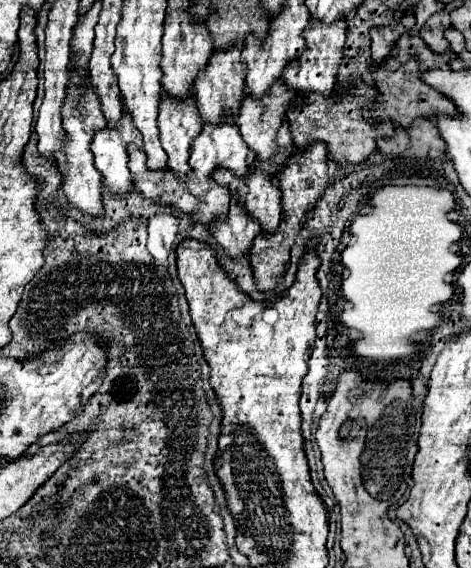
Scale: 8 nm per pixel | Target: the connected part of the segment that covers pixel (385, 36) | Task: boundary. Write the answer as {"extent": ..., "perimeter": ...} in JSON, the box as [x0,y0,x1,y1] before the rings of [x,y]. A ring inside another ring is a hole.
{"extent":[370,21,406,65],"perimeter":[[[392,21],[390,25],[372,27],[370,29],[370,37],[372,37],[372,63],[374,65],[378,65],[378,61],[382,63],[382,59],[386,59],[386,55],[390,55],[394,41],[404,31],[406,29],[400,25],[400,21]]]}

